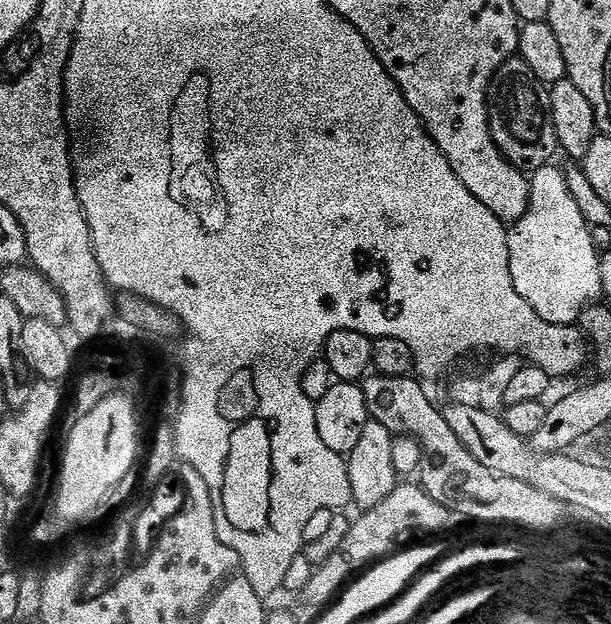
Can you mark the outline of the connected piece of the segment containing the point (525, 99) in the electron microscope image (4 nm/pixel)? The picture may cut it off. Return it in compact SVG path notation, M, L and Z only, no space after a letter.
M510 58L494 75L493 85L488 94L486 115L490 117L490 135L498 145L498 151L519 168L537 167L543 161L542 129L547 129L548 114L544 109L543 95L542 98L538 95L539 87L530 77L530 69L521 58Z

